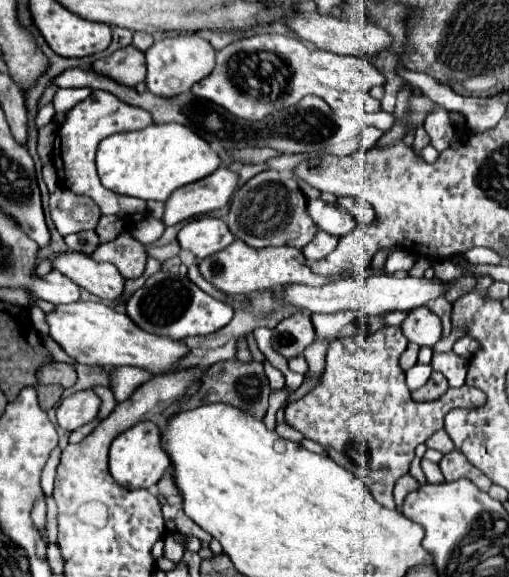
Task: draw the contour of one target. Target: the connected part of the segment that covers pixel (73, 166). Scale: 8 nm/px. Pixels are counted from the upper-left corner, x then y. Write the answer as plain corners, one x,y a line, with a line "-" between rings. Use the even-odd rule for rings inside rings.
93,90
87,100
83,100
81,104
77,104
73,110
67,112
65,120
61,122
61,126
57,130
55,148
53,148
51,158
53,158
53,166
57,170
57,176
61,180
67,180
61,184
67,190
75,192
77,196
89,196
99,206
101,214
119,216
121,220
125,220
127,226
135,226
139,220
143,220
143,216
147,216
147,202
139,200
139,198
131,198
131,196
121,196
121,194
115,194
115,192
103,188
103,184
99,182
97,170
95,170
95,152
103,138
107,138
111,134
119,134
119,132
143,130
149,124
153,124
153,118
147,110
125,104
111,92

